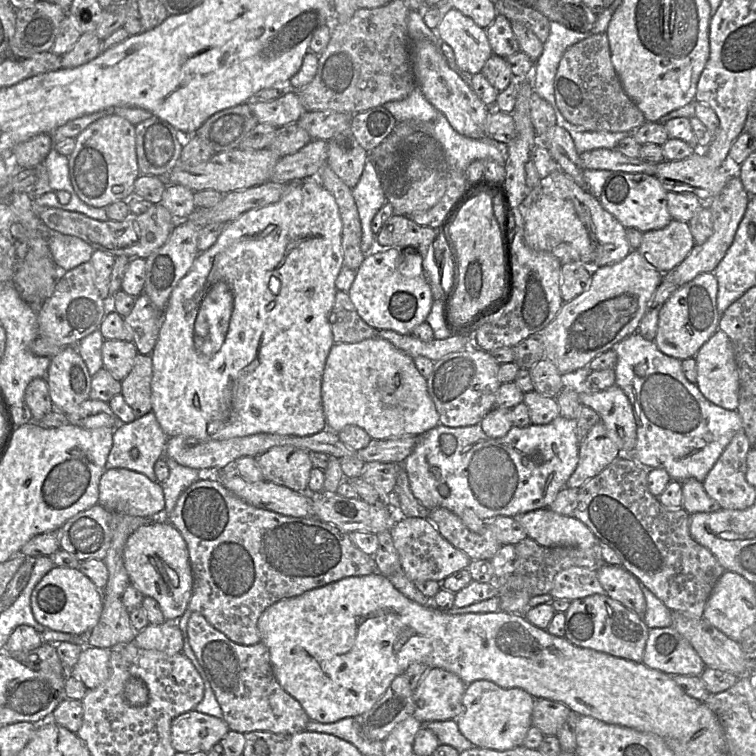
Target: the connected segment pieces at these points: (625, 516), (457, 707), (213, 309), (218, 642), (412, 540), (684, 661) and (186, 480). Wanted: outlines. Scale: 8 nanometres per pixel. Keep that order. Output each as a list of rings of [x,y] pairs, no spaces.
[[[621,455],[609,466],[604,468],[598,475],[587,481],[578,489],[577,507],[575,508],[572,517],[583,522],[596,536],[596,538],[608,545],[621,559],[621,566],[630,572],[633,576],[638,578],[649,589],[655,597],[657,597],[670,611],[680,612],[684,615],[693,618],[703,618],[703,612],[706,602],[710,597],[713,588],[725,572],[723,566],[719,563],[717,558],[705,547],[697,543],[690,534],[689,523],[690,514],[683,508],[666,508],[659,499],[653,496],[647,486],[647,476],[650,469],[638,463],[632,456]]]
[[[429,668],[414,690],[413,716],[422,723],[455,719],[463,710],[466,684],[453,672]]]
[[[307,177],[285,185],[284,193],[278,202],[249,210],[227,223],[215,244],[199,253],[188,273],[178,282],[170,295],[161,320],[158,340],[151,353],[152,412],[169,438],[183,435],[202,441],[211,441],[258,433],[303,437],[317,434],[327,427],[321,386],[325,363],[334,344],[329,315],[337,291],[335,281],[344,266],[342,221],[334,197],[321,185],[317,177]]]
[[[192,612],[187,633],[190,646],[206,673],[222,709],[223,720],[230,730],[243,734],[270,731],[285,736],[305,730],[310,718],[299,701],[278,683],[272,669],[269,650],[264,643],[235,643],[198,612]]]
[[[397,517],[390,529],[405,576],[414,582],[434,580],[441,583],[451,574],[466,569],[471,559],[452,546],[428,518]]]
[[[673,627],[649,629],[642,663],[668,675],[700,676],[706,665]]]
[[[166,458],[166,462],[169,467],[169,476],[161,483],[165,499],[165,509],[162,518],[165,519],[173,510],[179,496],[185,489],[199,479],[211,478],[211,471],[200,471],[186,467],[178,464],[171,458]]]

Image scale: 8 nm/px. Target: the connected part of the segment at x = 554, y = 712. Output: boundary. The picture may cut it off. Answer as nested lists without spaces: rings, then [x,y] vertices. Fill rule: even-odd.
[[[535,698],[532,710],[532,725],[544,735],[556,736],[571,710],[561,702]]]

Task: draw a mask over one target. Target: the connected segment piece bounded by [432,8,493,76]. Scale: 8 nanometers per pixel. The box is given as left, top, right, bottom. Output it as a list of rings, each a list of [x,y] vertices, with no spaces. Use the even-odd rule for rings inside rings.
[[[455,8],[445,13],[432,31],[452,48],[458,68],[470,76],[480,73],[493,54],[486,29]]]

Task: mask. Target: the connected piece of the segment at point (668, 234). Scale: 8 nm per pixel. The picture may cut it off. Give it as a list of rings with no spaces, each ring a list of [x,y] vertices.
[[[672,219],[662,229],[645,232],[637,250],[659,272],[668,273],[684,261],[694,246],[689,223]]]

